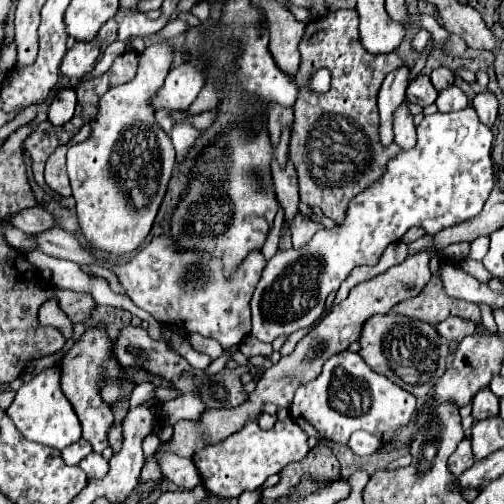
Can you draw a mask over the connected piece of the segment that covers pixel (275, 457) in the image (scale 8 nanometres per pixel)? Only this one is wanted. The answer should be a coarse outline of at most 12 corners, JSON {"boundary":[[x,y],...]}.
{"boundary":[[249,420],[195,452],[203,486],[223,498],[259,490],[310,451],[291,420]]}

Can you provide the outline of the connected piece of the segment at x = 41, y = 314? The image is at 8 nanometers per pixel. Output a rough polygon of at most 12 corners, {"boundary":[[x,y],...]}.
{"boundary":[[49,300],[38,311],[43,326],[55,326],[71,340],[73,324],[59,308]]}

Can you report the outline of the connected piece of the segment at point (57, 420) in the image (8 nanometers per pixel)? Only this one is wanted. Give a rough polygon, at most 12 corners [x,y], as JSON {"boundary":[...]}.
{"boundary":[[61,368],[17,390],[7,414],[27,440],[63,450],[81,424]]}

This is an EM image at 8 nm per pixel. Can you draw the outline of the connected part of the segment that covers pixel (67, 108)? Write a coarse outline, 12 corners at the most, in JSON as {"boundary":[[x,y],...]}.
{"boundary":[[57,92],[49,104],[47,120],[63,126],[71,120],[73,102],[61,102],[63,92]]}

